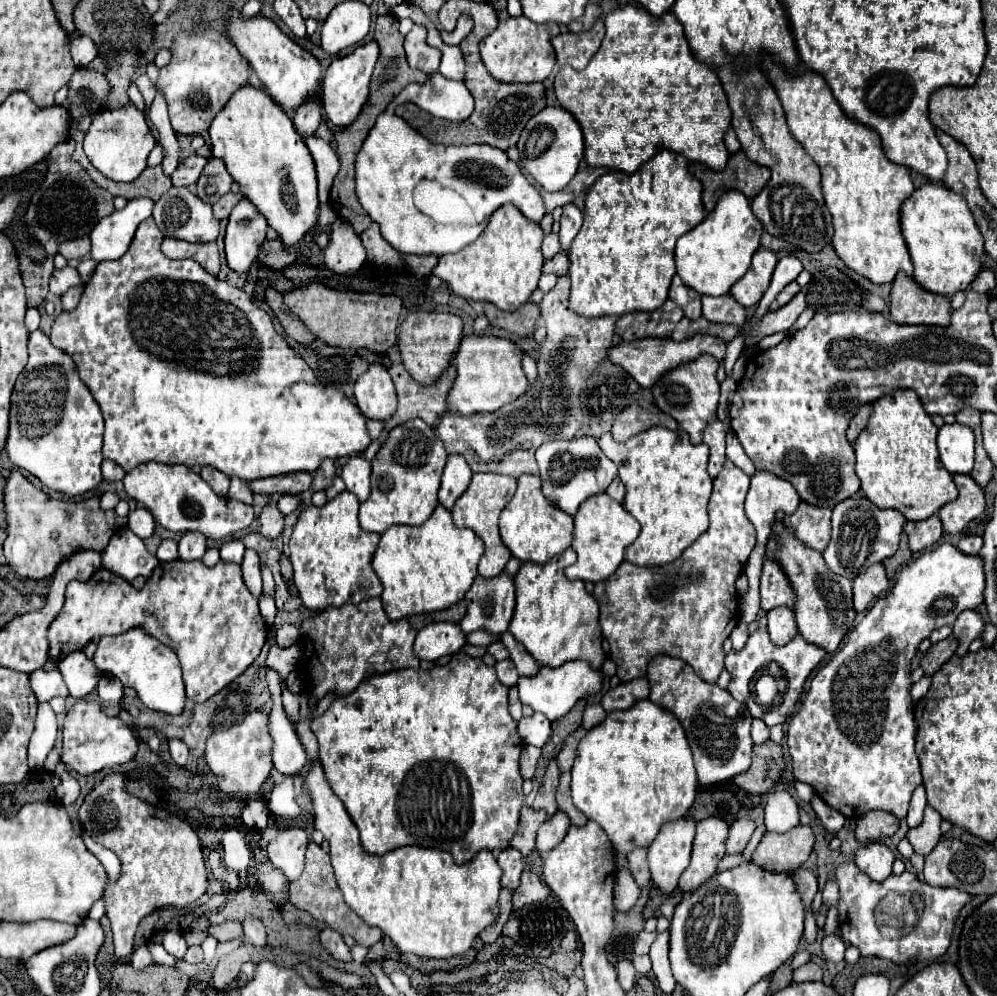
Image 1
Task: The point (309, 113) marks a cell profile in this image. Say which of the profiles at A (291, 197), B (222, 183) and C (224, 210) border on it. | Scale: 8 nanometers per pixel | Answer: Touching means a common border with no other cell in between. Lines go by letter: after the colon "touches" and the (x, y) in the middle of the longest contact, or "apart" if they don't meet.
A: touches (295, 127)
B: apart
C: apart

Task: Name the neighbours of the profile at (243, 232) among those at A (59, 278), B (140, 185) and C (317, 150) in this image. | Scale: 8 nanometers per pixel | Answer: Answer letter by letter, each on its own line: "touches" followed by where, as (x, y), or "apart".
A: apart
B: apart
C: apart

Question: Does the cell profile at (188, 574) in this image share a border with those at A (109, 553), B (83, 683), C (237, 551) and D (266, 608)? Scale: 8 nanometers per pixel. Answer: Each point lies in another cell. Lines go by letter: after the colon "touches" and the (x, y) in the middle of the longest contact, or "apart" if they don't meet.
A: touches (116, 574)
B: touches (68, 654)
C: touches (231, 562)
D: touches (262, 615)

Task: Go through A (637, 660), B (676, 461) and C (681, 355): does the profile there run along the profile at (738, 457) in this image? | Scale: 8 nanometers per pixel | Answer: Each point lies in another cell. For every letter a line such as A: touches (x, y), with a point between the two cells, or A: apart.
A: touches (738, 466)
B: apart
C: apart

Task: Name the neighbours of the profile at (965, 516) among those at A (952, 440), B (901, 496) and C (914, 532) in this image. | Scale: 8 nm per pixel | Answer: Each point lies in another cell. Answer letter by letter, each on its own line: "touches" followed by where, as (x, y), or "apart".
A: touches (961, 473)
B: touches (952, 500)
C: touches (941, 522)

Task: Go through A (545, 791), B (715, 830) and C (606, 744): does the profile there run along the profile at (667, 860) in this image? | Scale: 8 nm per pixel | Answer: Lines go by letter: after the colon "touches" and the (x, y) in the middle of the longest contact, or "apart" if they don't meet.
A: apart
B: touches (689, 855)
C: touches (662, 826)

